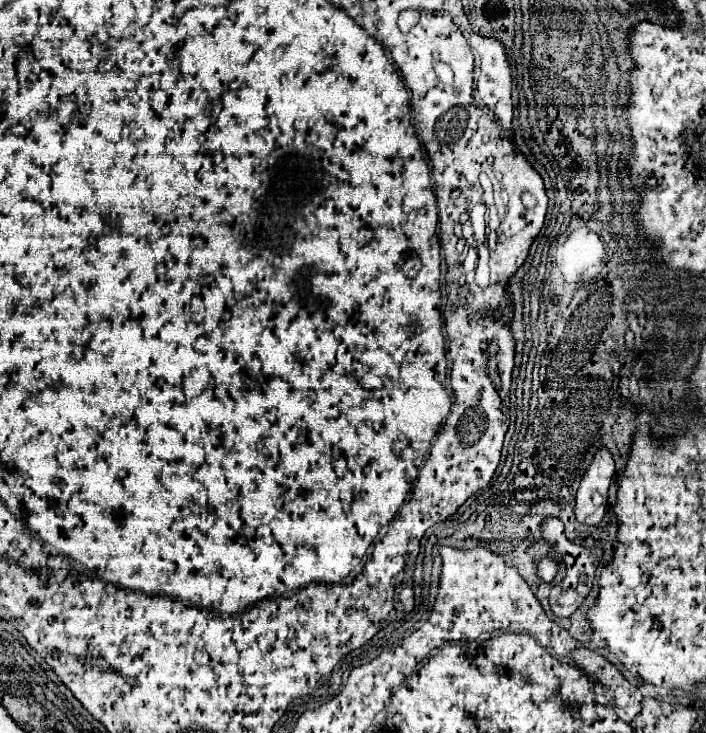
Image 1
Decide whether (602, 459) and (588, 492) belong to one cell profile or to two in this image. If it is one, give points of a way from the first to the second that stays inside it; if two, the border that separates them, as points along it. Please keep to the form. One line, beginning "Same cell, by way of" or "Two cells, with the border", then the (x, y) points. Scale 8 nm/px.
Same cell, by way of (593, 475)

